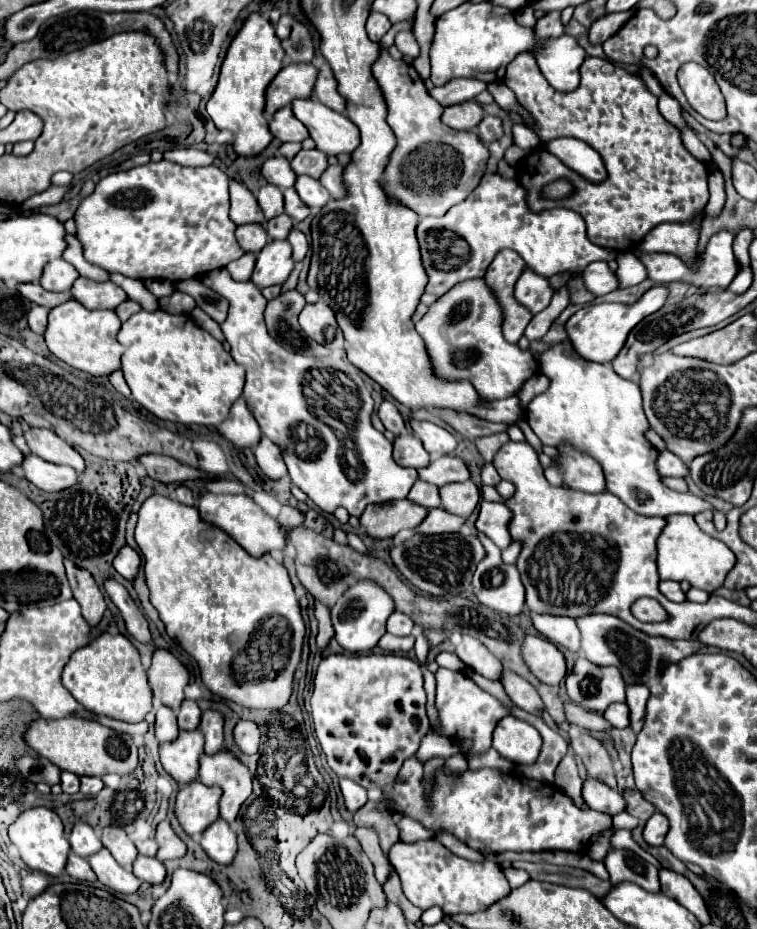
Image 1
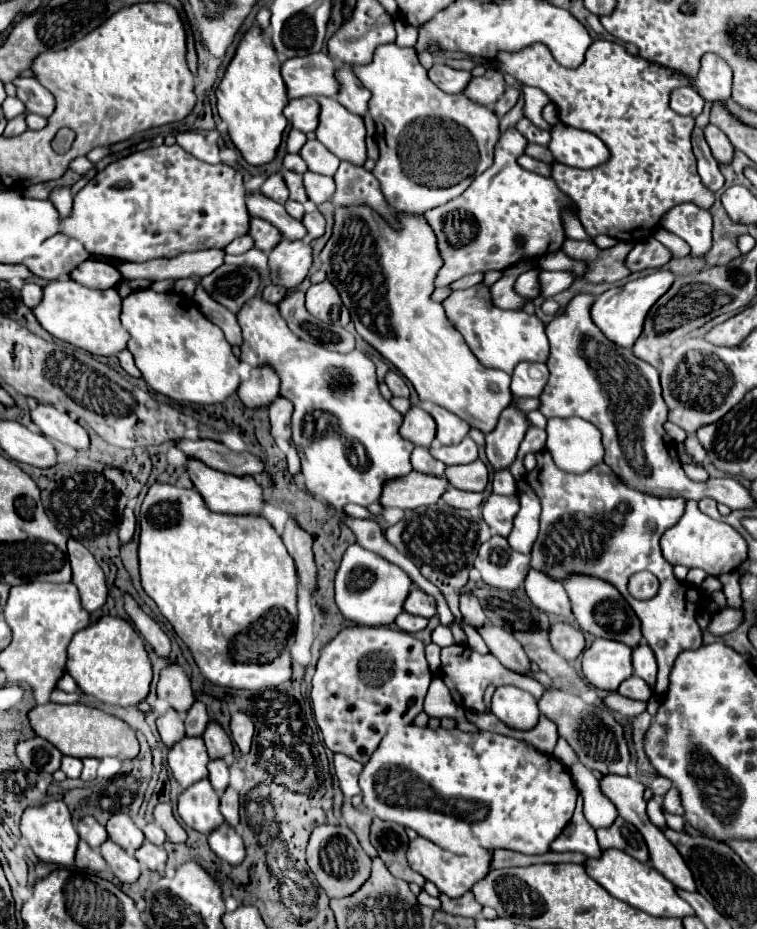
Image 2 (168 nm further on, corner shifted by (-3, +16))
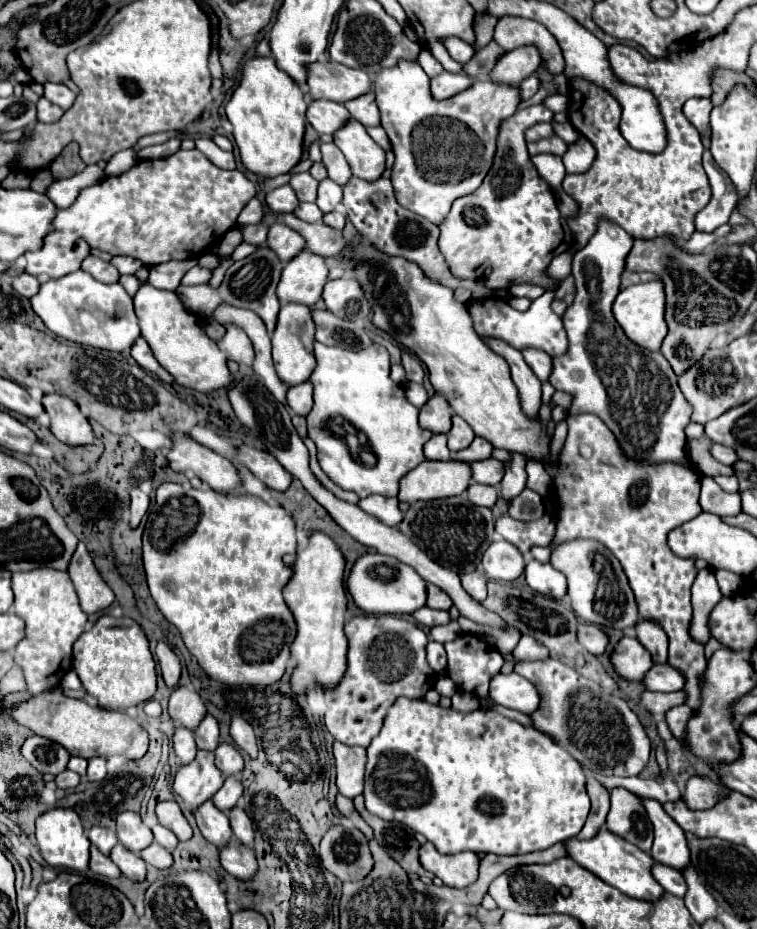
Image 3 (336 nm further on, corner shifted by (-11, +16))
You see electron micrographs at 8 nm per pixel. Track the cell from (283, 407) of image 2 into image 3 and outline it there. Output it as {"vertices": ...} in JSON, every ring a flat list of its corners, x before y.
{"vertices":[[302,382,298,386,292,386,286,394,286,404,288,404,292,414,306,416,312,408,312,384]]}

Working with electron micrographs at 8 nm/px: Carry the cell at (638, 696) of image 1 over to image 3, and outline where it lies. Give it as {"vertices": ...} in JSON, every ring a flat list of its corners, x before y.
{"vertices":[[640,620,640,624,634,630,640,644,652,654,654,664,666,664,668,636,664,634,664,630,656,622,648,622,648,620]]}

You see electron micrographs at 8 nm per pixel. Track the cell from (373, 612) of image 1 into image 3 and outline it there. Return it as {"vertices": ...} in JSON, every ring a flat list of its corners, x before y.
{"vertices":[[364,554,360,556,348,576,348,594,352,596,354,604,364,614,412,614,414,610,422,608,426,604,426,582,414,572,414,568,398,562,392,556,384,554]]}

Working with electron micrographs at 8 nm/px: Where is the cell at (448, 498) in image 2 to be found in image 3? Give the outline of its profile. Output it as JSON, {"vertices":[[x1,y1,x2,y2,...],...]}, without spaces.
{"vertices":[[474,482,468,486,466,494,468,494,468,500,472,504,486,506,486,508,492,508,494,502,496,502,496,498,498,498,494,486,484,486,484,484,474,484]]}

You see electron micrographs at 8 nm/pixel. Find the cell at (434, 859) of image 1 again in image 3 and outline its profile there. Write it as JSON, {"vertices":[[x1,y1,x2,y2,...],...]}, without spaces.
{"vertices":[[432,842,420,846,420,864,438,876,450,888,468,888,478,878,478,860,474,852,440,854]]}

